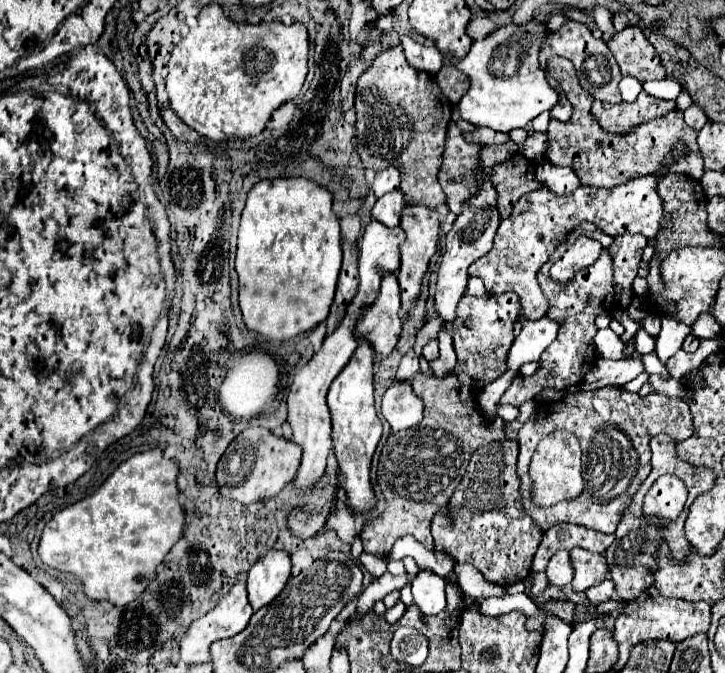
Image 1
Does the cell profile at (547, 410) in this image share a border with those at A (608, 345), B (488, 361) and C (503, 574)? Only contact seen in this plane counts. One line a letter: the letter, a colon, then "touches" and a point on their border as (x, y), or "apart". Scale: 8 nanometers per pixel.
A: apart
B: apart
C: touches (535, 523)

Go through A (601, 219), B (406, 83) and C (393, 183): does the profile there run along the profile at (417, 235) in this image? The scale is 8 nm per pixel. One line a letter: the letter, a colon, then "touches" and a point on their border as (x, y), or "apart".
A: apart
B: touches (422, 204)
C: apart

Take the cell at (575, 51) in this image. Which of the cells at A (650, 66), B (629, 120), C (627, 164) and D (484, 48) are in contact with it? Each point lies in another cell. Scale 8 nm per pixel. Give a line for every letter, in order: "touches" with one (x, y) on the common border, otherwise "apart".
A: touches (614, 58)
B: touches (609, 102)
C: touches (575, 71)
D: touches (541, 48)

